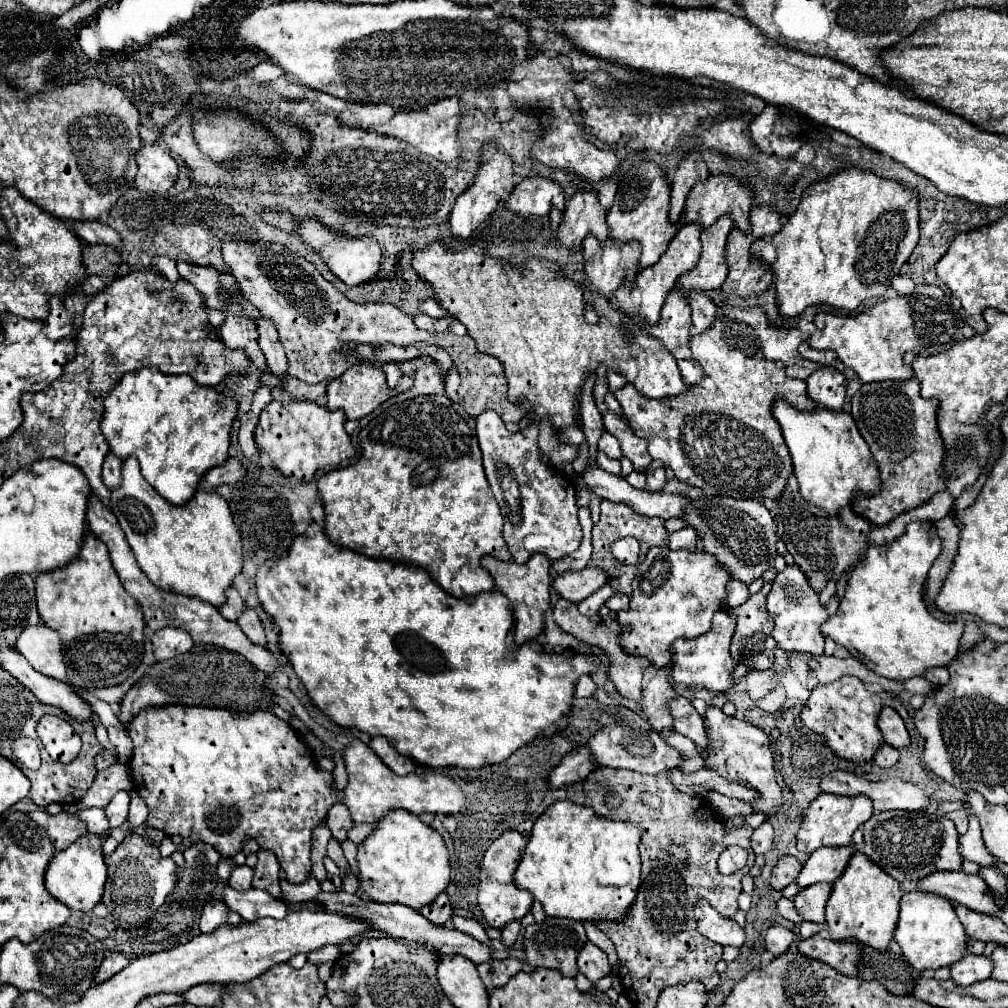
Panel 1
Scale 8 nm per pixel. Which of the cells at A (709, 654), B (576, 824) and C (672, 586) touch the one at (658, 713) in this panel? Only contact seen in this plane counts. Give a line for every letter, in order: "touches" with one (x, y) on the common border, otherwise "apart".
A: touches (669, 678)
B: apart
C: touches (659, 667)

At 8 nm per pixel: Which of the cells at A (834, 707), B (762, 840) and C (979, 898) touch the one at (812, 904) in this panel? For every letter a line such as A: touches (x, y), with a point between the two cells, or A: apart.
A: apart
B: apart
C: apart

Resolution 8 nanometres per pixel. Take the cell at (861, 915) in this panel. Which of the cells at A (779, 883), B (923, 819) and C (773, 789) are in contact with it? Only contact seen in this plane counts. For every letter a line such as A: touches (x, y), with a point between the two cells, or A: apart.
A: apart
B: touches (879, 867)
C: apart

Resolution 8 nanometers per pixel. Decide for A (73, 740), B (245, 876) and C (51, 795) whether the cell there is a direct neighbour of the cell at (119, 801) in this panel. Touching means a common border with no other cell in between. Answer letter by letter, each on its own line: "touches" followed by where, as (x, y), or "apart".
A: apart
B: apart
C: apart

